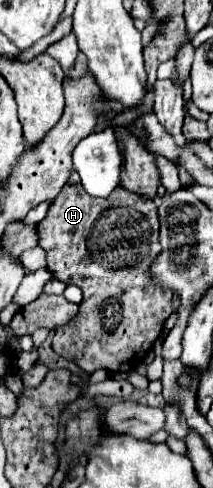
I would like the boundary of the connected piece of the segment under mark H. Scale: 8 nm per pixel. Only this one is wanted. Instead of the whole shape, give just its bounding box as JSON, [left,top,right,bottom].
[38,171,174,373]

